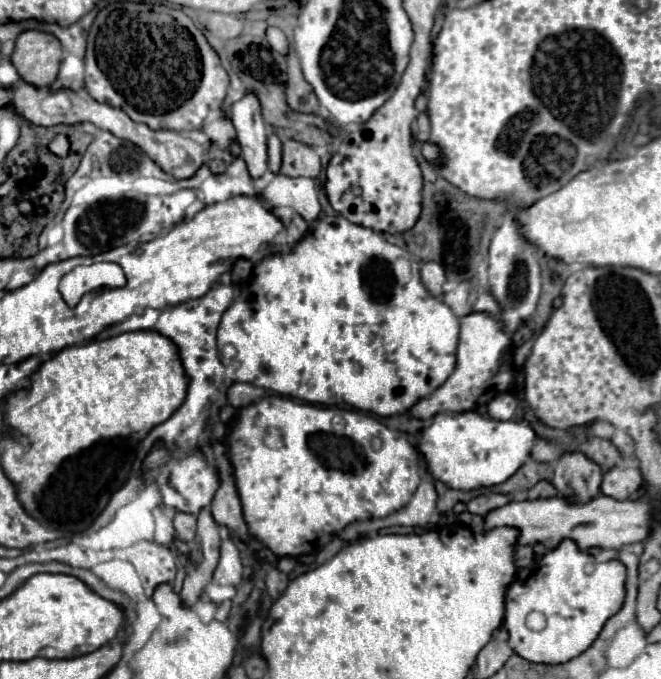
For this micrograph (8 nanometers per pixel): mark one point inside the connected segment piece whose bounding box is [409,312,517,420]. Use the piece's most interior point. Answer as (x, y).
(483, 358)

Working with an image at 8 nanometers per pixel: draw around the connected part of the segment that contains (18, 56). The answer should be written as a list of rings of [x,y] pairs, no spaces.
[[[25,30],[15,42],[11,56],[13,66],[19,70],[21,78],[33,86],[51,86],[57,78],[61,66],[61,42],[53,34]]]

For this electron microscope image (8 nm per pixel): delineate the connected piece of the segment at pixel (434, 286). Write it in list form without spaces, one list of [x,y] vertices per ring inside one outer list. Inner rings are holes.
[[[425,262],[421,266],[421,282],[425,284],[425,288],[435,298],[441,298],[443,282],[445,282],[445,270],[441,270],[441,266],[437,266],[437,262]]]

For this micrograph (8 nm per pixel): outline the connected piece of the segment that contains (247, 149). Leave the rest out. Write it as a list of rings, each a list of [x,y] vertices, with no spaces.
[[[245,92],[245,96],[231,106],[229,116],[237,130],[241,156],[247,162],[249,174],[253,178],[259,178],[267,170],[267,130],[257,94]]]

